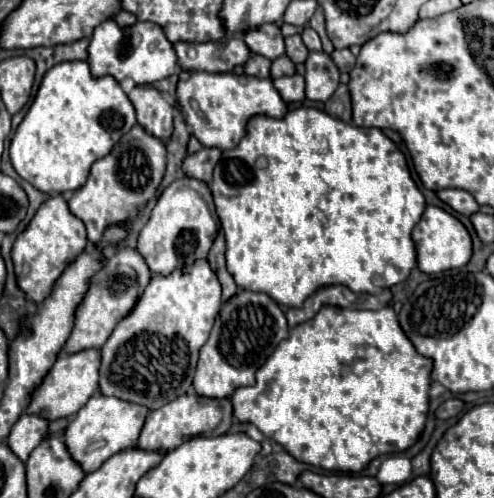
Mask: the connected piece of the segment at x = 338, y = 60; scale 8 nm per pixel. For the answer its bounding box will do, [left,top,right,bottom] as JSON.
[331,49,357,71]

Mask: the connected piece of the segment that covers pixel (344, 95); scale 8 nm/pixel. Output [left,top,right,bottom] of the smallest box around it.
[325,85,351,123]

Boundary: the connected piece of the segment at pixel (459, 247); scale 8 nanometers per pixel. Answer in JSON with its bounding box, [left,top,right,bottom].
[413,205,471,273]

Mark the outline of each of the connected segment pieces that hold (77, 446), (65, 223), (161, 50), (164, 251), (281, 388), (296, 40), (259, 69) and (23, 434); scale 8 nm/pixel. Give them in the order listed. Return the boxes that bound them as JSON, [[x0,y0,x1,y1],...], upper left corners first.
[[63,393,147,473],[13,195,87,303],[87,19,177,85],[137,177,220,277],[231,305,433,473],[285,35,309,63],[245,55,271,77],[7,415,47,463]]

